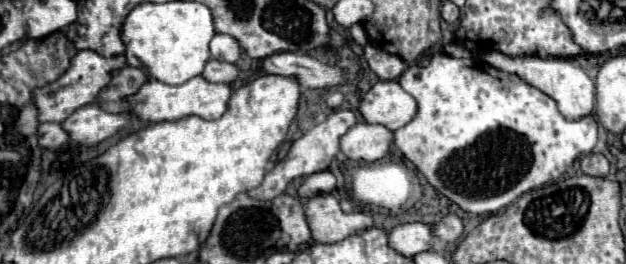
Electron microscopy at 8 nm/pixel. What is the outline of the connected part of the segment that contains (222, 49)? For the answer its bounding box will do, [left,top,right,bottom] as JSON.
[210,34,242,64]

